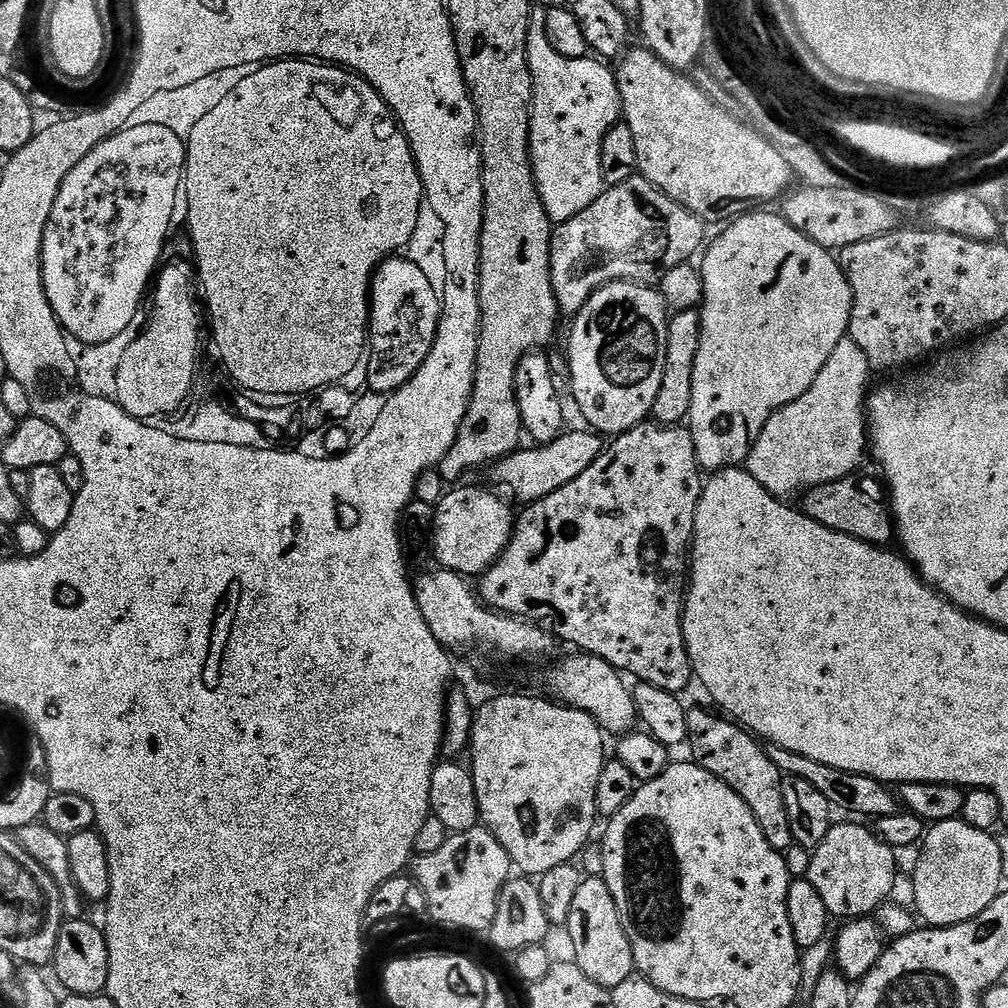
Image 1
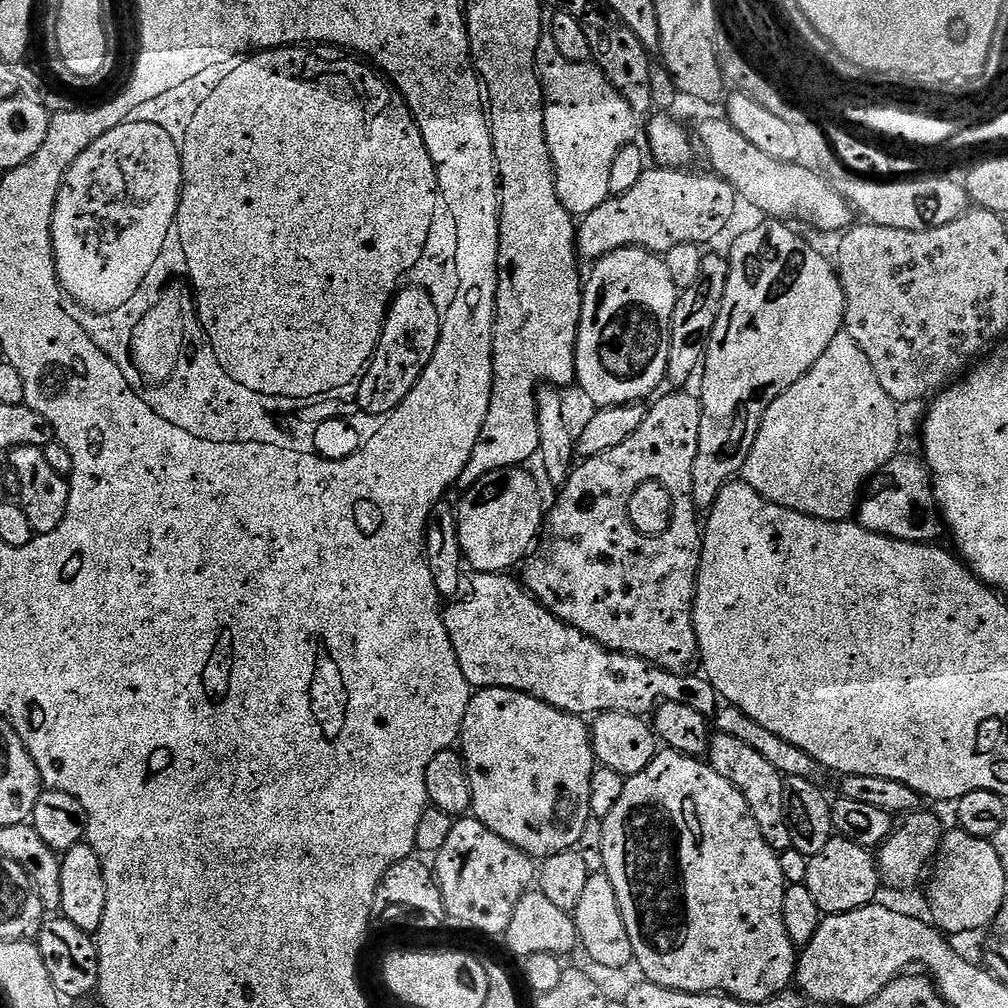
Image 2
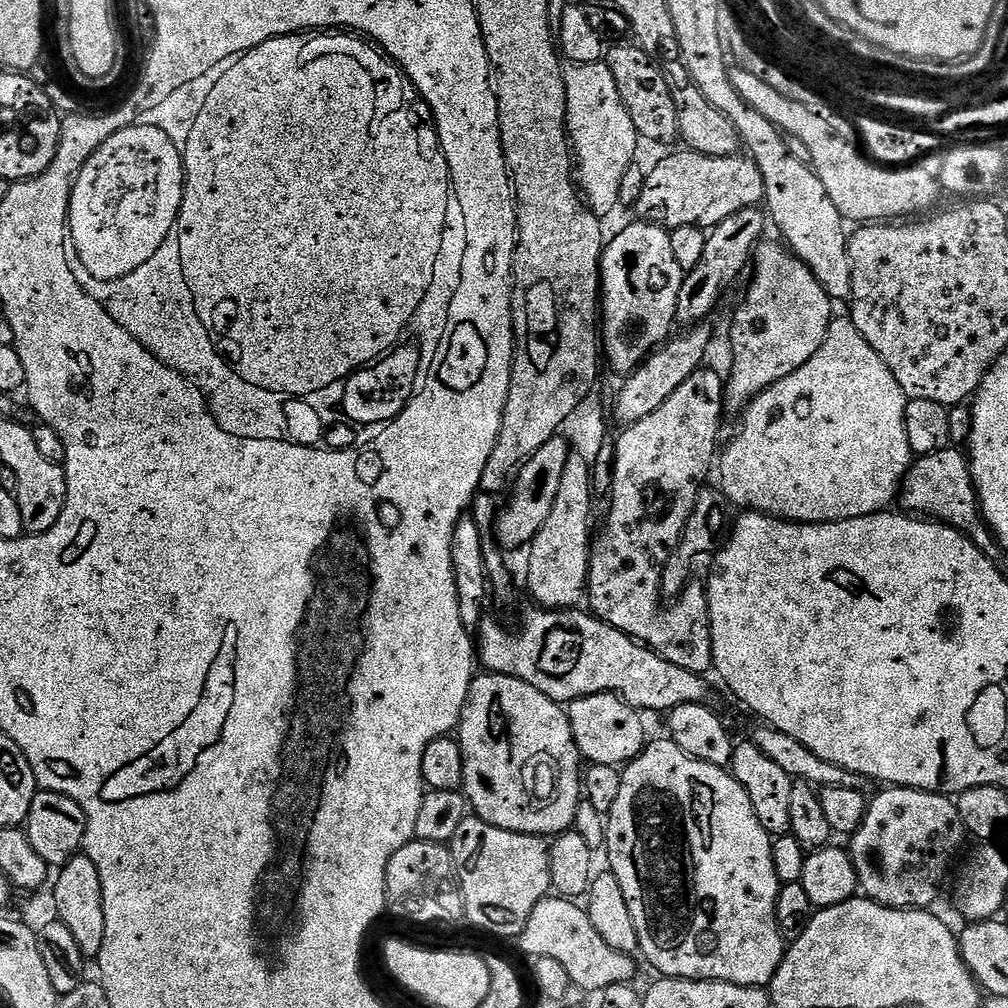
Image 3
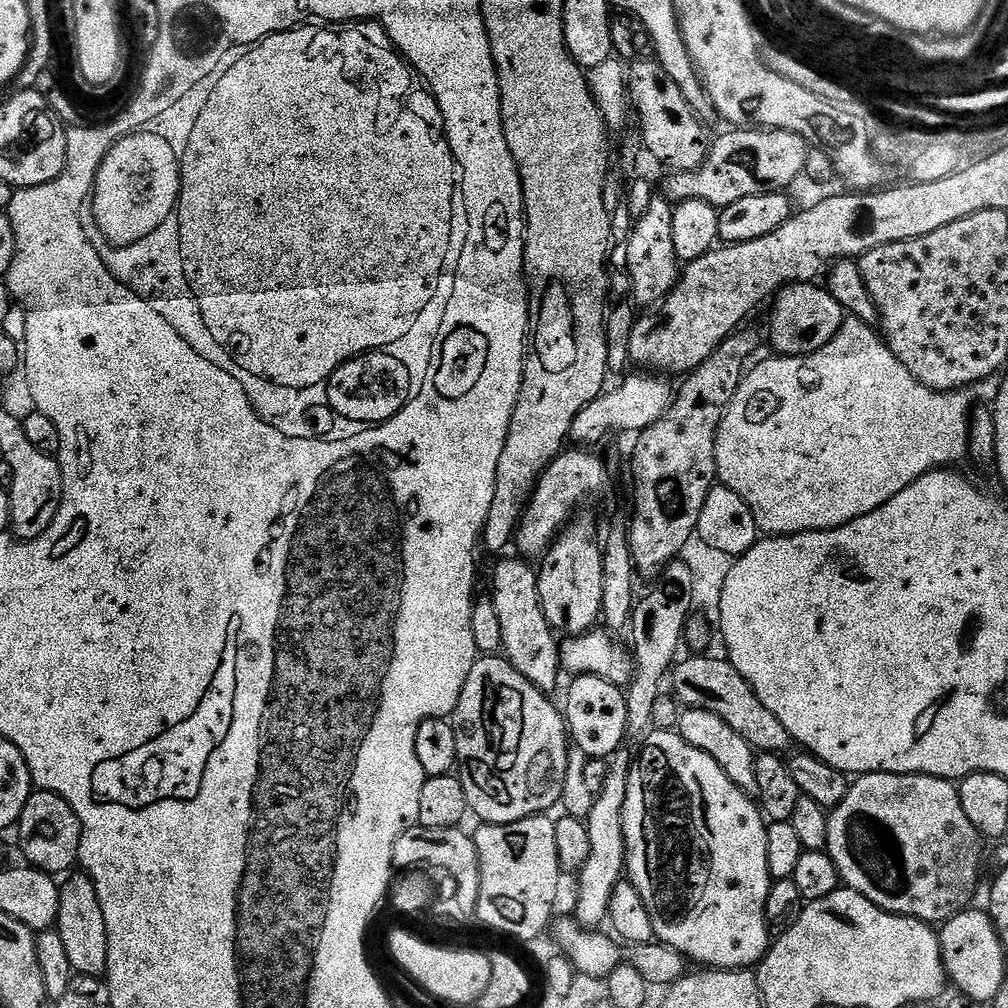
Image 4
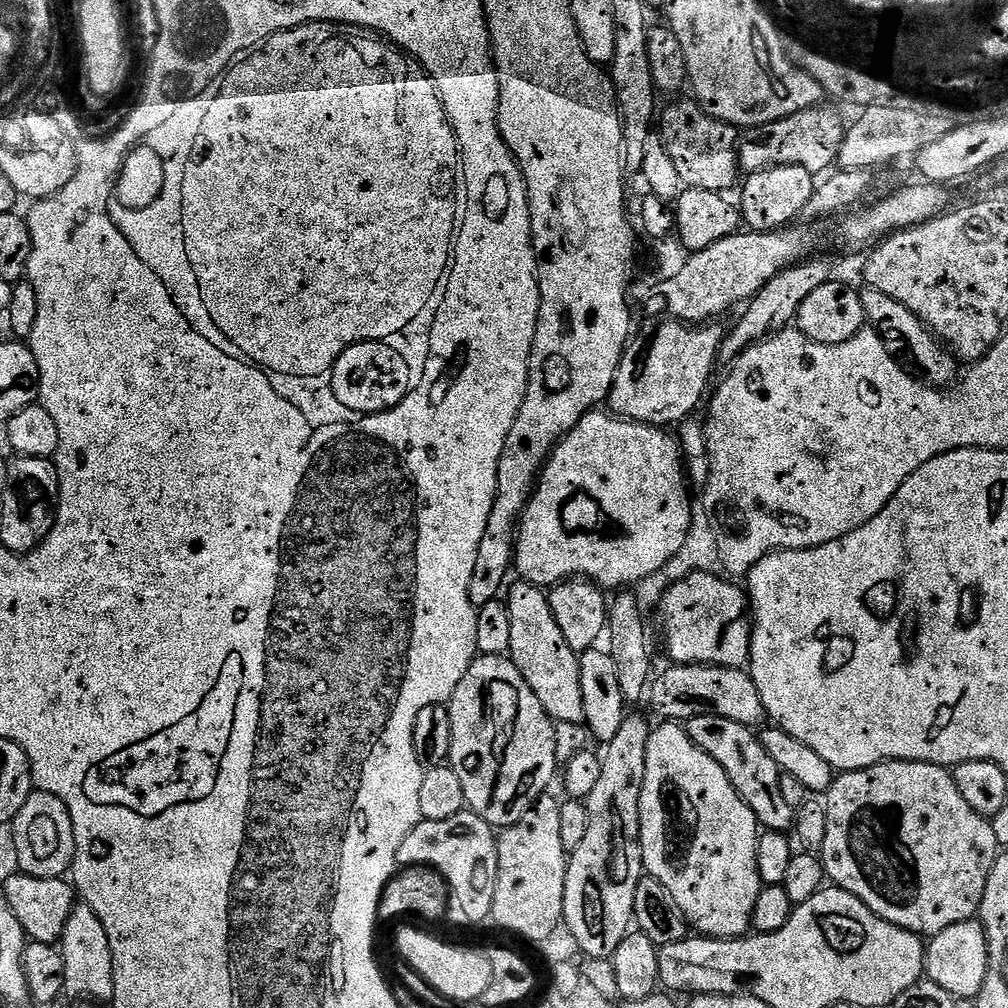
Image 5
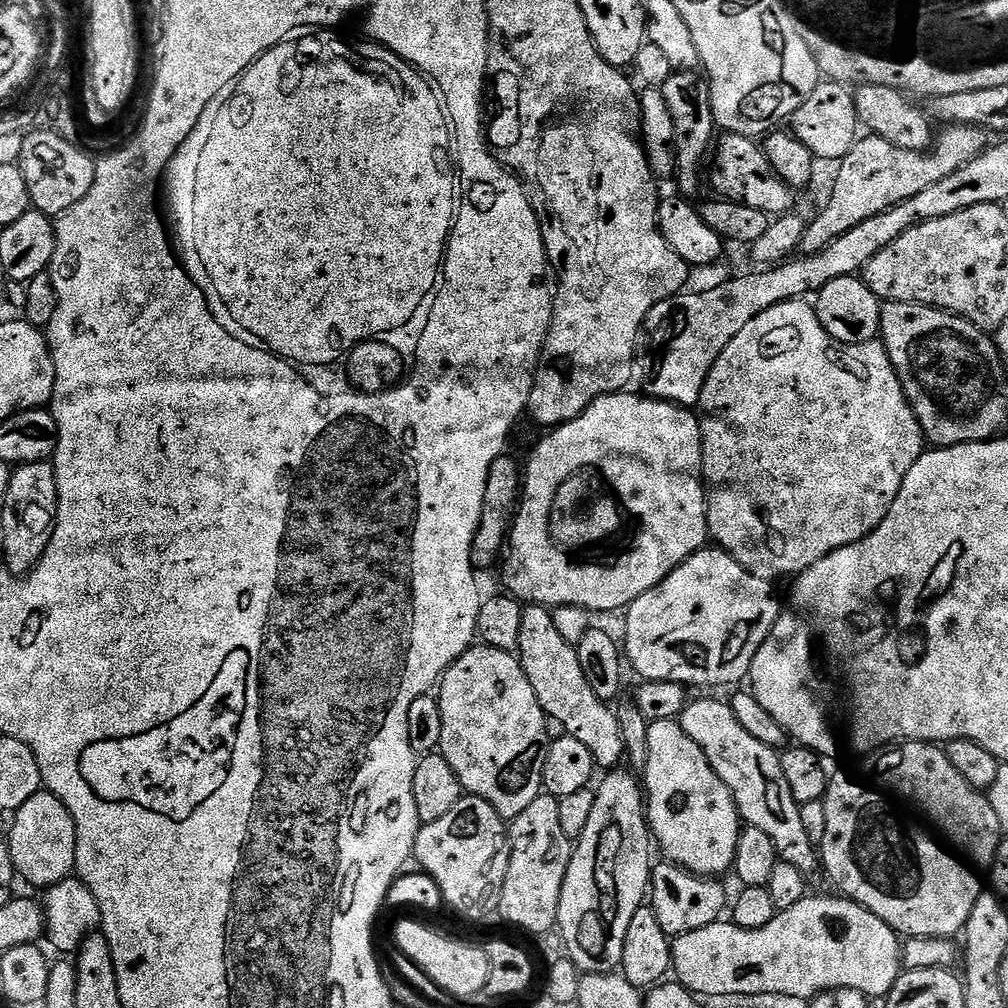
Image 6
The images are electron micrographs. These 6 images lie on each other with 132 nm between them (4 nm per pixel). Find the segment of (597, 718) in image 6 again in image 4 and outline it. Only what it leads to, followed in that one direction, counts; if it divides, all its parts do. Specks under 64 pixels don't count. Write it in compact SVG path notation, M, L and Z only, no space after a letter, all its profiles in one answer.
M527 559L500 560L492 568L492 589L490 595L498 619L502 621L502 655L509 660L541 692L551 693L551 688L562 677L558 667L558 636L550 626L538 598L538 572Z

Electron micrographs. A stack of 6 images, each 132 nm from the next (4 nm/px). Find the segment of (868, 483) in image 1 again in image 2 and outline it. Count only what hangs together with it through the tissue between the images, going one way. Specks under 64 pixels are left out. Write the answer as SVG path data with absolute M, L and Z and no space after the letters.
M897 454L890 460L881 473L869 481L863 498L857 505L857 523L870 530L871 533L882 534L884 537L892 537L900 541L914 541L916 543L933 543L939 541L940 536L945 535L946 526L938 511L935 496L932 490L932 477L928 467L919 457Z

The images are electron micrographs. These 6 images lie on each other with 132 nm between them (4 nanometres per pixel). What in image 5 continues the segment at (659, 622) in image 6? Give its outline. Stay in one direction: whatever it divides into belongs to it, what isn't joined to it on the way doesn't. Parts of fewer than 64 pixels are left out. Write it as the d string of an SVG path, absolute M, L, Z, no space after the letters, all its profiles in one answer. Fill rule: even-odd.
M694 572L665 593L664 644L672 664L713 664L744 668L752 645L752 617L745 589L711 572ZM724 579L724 580L723 580ZM732 583L732 584L731 584Z

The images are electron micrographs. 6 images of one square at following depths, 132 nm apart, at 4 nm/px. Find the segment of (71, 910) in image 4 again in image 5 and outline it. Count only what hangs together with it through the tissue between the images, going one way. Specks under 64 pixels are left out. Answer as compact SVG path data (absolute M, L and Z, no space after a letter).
M78 902L72 907L58 947L66 962L65 993L86 1001L111 1001L114 994L114 958L110 954L110 938L106 938L106 926L102 926L102 918L98 918L88 904Z

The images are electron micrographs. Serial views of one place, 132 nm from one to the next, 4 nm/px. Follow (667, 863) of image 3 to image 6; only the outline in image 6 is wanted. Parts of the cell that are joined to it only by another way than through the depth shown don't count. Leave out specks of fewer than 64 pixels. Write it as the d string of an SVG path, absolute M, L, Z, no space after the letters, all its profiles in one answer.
M676 720L649 723L648 745L650 754L642 774L642 787L646 793L646 815L655 847L664 851L663 859L667 863L677 864L695 876L720 878L723 872L731 873L736 862L742 821L726 782L714 774L706 754L702 754L702 746L698 746L698 742L694 742L694 738L690 738Z

